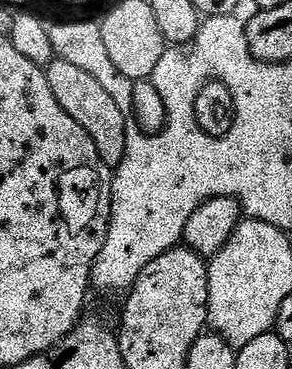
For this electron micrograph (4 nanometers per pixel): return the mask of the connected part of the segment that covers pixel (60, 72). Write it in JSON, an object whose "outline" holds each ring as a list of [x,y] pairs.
{"outline":[[[55,58],[46,66],[45,72],[49,79],[49,87],[58,105],[74,122],[76,122],[97,147],[98,155],[109,167],[116,166],[124,153],[125,137],[122,116],[115,109],[117,102],[99,79],[73,63]]]}

